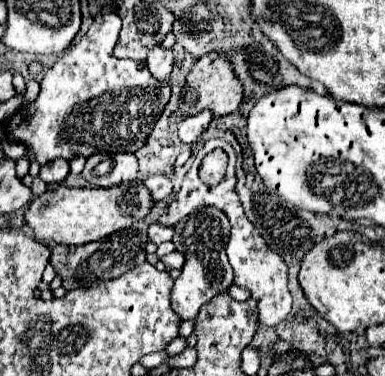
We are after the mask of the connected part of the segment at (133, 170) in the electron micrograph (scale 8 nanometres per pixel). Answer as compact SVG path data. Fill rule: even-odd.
M117 153L117 155L91 155L85 163L83 177L93 187L111 187L125 181L133 181L139 173L137 157L133 153Z

